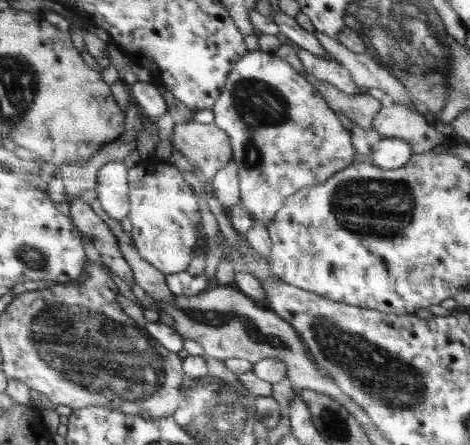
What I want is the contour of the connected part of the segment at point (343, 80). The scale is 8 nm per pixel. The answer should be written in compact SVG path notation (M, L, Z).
M296 45L293 47L306 72L310 73L315 80L320 79L330 83L346 94L360 92L357 84L353 81L350 71L332 56L320 58L301 47Z

